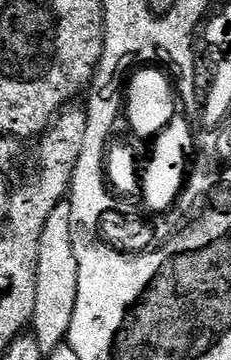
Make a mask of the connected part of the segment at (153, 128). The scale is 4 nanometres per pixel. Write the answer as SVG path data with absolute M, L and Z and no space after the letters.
M148 56L142 58L130 72L130 76L124 78L126 88L120 91L120 116L118 124L124 124L124 129L132 132L140 132L140 138L147 138L150 143L154 143L164 135L168 129L168 124L174 117L187 115L187 105L183 86L182 74L180 76L170 76L168 64L174 58L164 58L164 56Z

